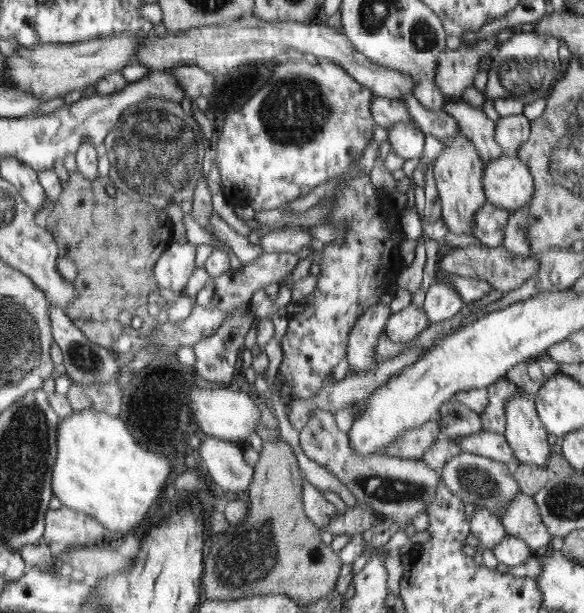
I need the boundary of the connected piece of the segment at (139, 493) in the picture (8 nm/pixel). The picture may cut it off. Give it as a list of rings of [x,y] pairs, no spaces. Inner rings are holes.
[[[86,407],[79,412],[61,417],[57,429],[57,454],[54,466],[52,466],[53,494],[62,504],[77,510],[78,513],[94,515],[98,520],[102,519],[102,525],[114,531],[130,531],[136,527],[146,511],[150,509],[152,501],[156,501],[158,493],[162,491],[162,481],[172,479],[172,462],[169,458],[152,451],[142,444],[138,444],[132,437],[132,430],[120,417],[99,412],[92,407]]]

